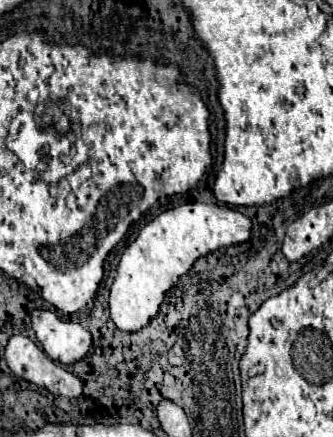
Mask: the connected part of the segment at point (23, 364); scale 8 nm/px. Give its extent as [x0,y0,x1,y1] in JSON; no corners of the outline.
[5,335,83,397]

